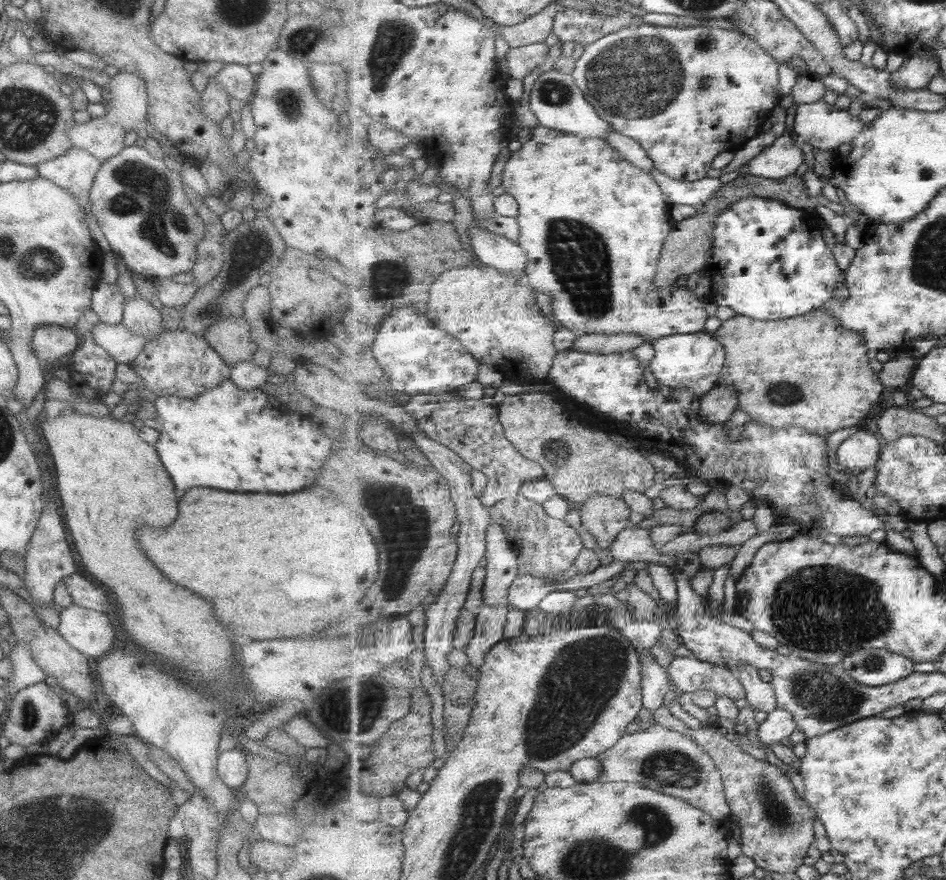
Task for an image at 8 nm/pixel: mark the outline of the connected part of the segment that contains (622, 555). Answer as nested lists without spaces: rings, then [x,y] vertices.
[[[631,526],[620,533],[616,544],[610,548],[609,554],[618,560],[627,562],[660,562],[658,546],[652,539],[652,528]]]

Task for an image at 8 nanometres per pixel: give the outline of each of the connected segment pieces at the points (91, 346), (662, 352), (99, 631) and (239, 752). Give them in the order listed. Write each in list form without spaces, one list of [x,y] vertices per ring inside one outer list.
[[[88,307],[74,327],[75,332],[82,339],[82,342],[70,355],[73,360],[72,369],[70,370],[71,388],[76,394],[80,394],[82,398],[86,398],[86,400],[92,402],[102,400],[106,394],[110,393],[112,384],[115,381],[116,366],[118,366],[118,363],[108,354],[108,351],[98,345],[93,338],[93,329],[97,326],[98,322],[101,322],[100,317],[94,313],[91,307]]]
[[[706,331],[678,334],[660,338],[652,344],[657,350],[657,355],[650,370],[653,371],[659,383],[670,386],[673,390],[692,390],[696,398],[703,398],[720,383],[719,380],[726,366],[727,352],[715,334]]]
[[[70,604],[60,612],[58,632],[88,658],[103,656],[114,644],[115,631],[108,614]]]
[[[239,745],[233,750],[220,753],[217,761],[220,779],[237,793],[241,793],[242,786],[248,778],[247,756],[248,752]]]

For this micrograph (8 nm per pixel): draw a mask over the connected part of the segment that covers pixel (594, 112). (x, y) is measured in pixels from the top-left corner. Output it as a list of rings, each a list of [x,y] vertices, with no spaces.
[[[556,68],[544,72],[535,82],[530,95],[532,110],[538,114],[542,125],[558,129],[578,136],[606,139],[615,132],[614,125],[603,119],[598,109],[590,103],[577,80],[570,72],[562,72]]]

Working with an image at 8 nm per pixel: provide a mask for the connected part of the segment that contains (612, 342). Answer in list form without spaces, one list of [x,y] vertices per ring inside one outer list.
[[[579,334],[572,349],[589,353],[618,354],[636,350],[647,341],[640,334]]]

